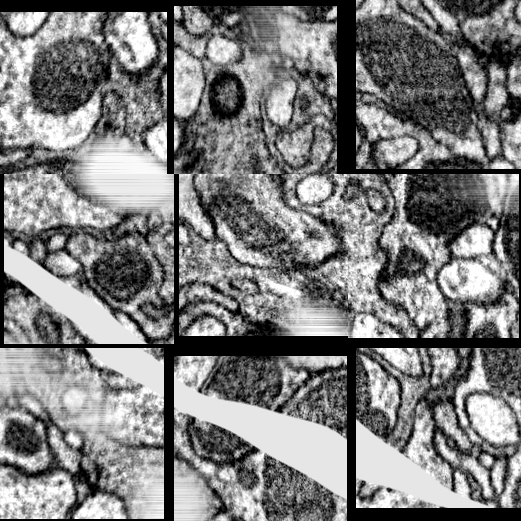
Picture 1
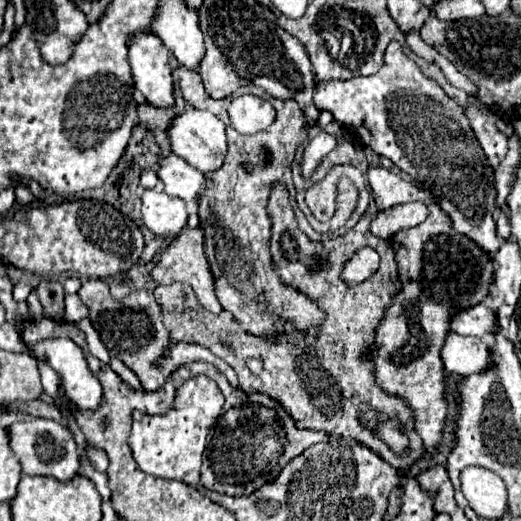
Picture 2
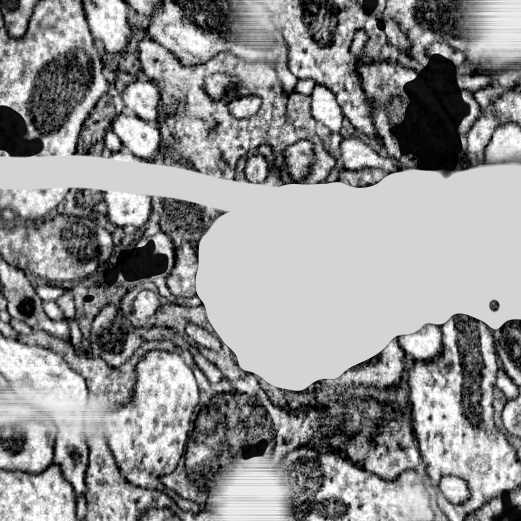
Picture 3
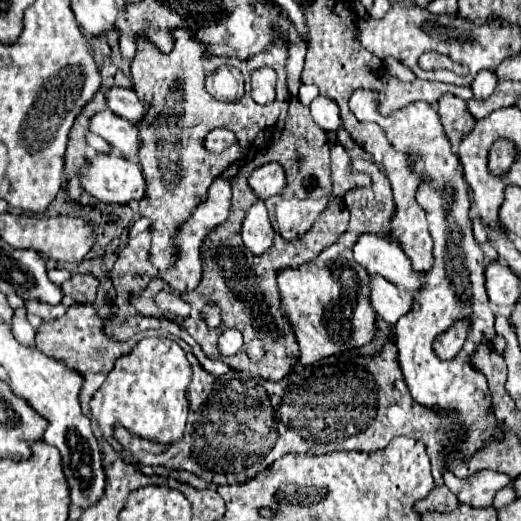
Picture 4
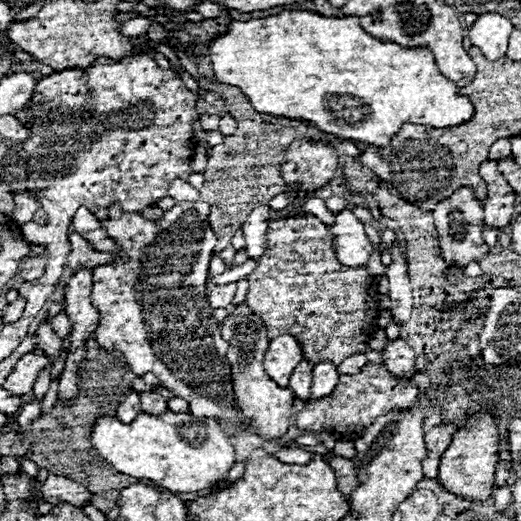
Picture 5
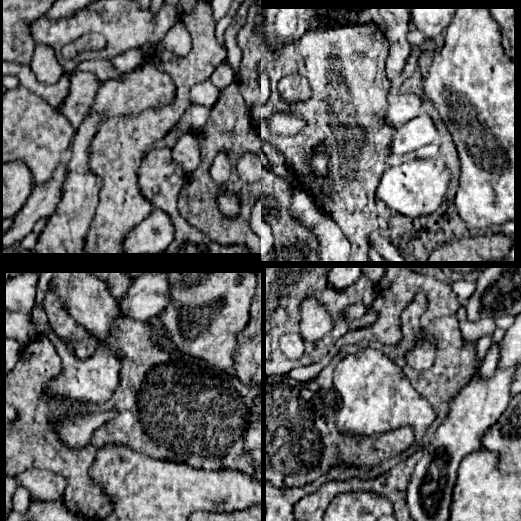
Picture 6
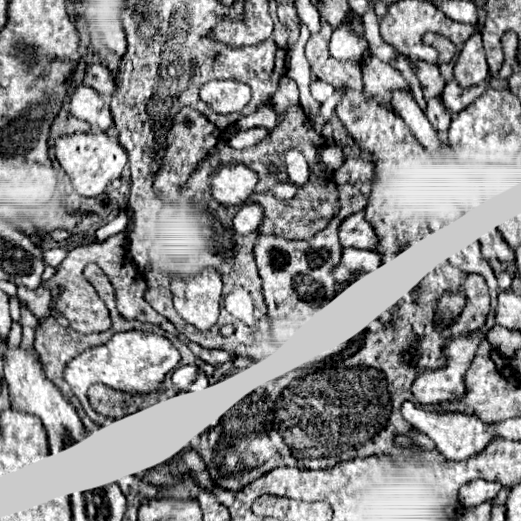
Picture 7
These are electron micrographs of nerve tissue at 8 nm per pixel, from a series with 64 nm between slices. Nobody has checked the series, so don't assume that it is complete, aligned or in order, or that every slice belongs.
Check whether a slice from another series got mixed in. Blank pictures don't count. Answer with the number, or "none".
5

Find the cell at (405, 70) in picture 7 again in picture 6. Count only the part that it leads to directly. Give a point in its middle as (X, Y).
(128, 61)

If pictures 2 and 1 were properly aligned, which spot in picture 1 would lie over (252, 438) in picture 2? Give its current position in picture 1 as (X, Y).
(250, 381)

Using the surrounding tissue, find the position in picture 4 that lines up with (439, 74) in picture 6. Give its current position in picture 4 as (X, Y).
(80, 60)

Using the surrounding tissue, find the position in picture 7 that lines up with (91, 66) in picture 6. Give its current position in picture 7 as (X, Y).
(429, 66)

